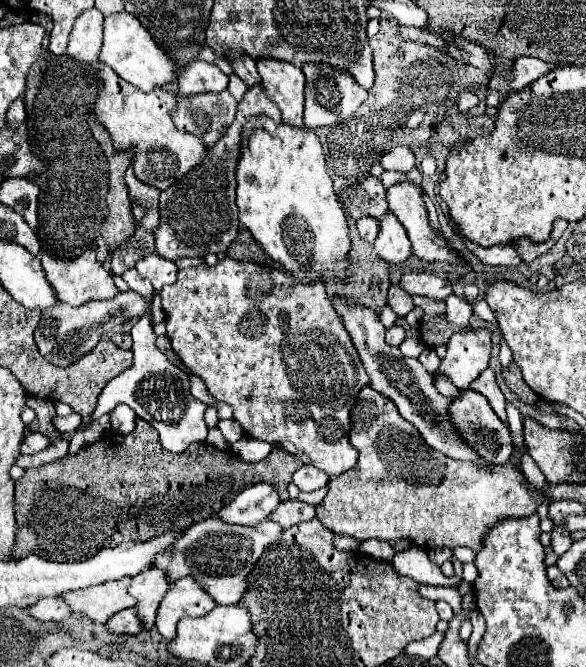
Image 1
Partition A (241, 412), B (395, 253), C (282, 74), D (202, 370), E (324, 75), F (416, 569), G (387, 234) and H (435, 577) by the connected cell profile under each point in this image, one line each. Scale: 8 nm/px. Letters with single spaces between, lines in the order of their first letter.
A D
B G
C
E
F H

